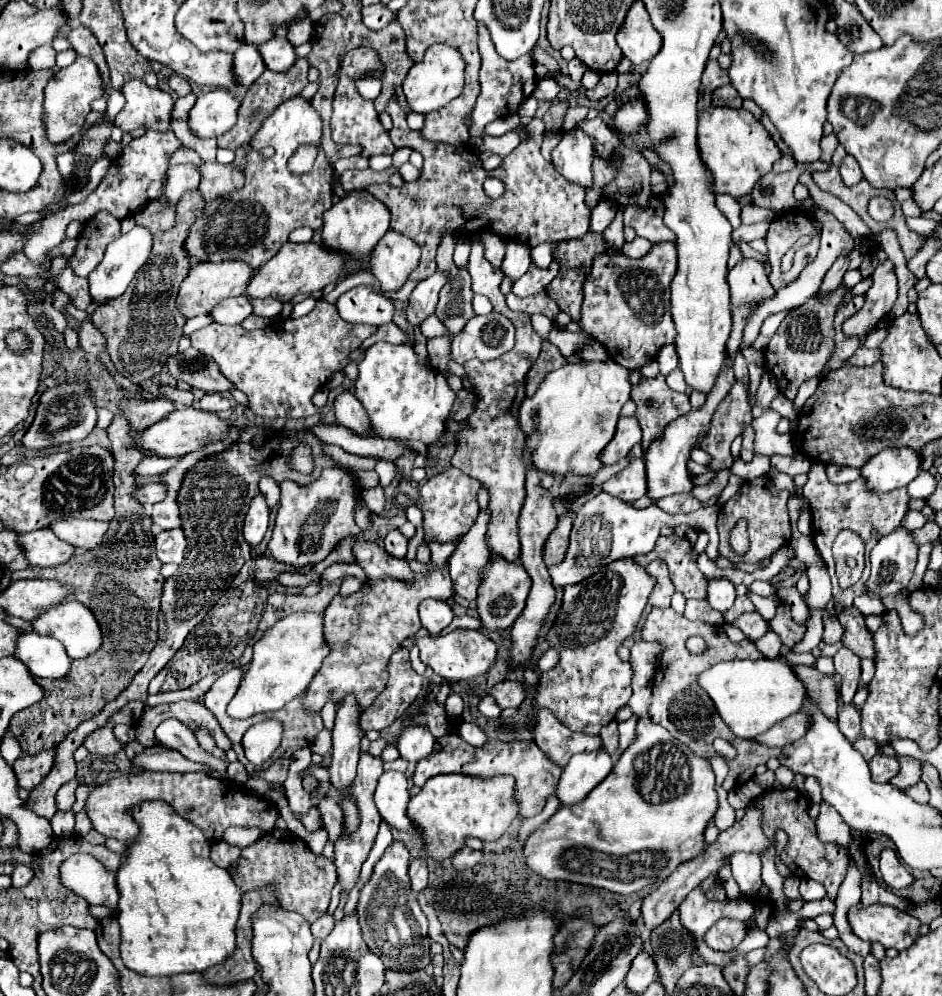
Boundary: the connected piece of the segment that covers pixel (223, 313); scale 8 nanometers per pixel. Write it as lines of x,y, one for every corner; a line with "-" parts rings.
245,295
233,297
233,299
223,299
213,307
209,313
215,323
221,325
239,325
247,315
251,315
251,299
245,299

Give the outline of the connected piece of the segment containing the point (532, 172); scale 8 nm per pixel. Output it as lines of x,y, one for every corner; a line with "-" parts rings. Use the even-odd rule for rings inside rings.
391,99
387,113
393,119
393,129
389,131
395,147
411,147
419,151
425,159
420,177
413,183
405,182
400,188
390,185
371,185
366,189
391,213
391,227
407,235
421,247
419,265
411,271
411,281
423,281
435,273
435,255
443,233
465,235
469,225
471,233
491,229
493,233
519,241
525,245
553,243
573,237
583,237
589,231
591,209
585,205
585,191
577,183
569,183
559,175
551,161
545,161
539,153
545,123
533,117
527,125
527,139
521,141
493,171
485,171
481,159
471,149
471,145
449,145
441,141
429,141
419,131
409,129
405,111
-
485,177
499,177
505,181
507,191
501,199
489,199
483,191

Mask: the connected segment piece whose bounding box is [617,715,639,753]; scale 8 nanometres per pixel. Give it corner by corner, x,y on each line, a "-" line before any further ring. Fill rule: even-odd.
631,715
627,721
619,723
619,751
617,753
623,753
631,741
635,739
635,725
637,725
639,717
637,715

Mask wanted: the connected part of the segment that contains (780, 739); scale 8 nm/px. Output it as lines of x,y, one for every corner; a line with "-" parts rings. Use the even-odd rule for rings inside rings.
795,713
775,723
769,731
757,735
755,741
767,747
785,747
785,743
793,743
793,739
801,739
807,727
809,727
809,717
805,713

